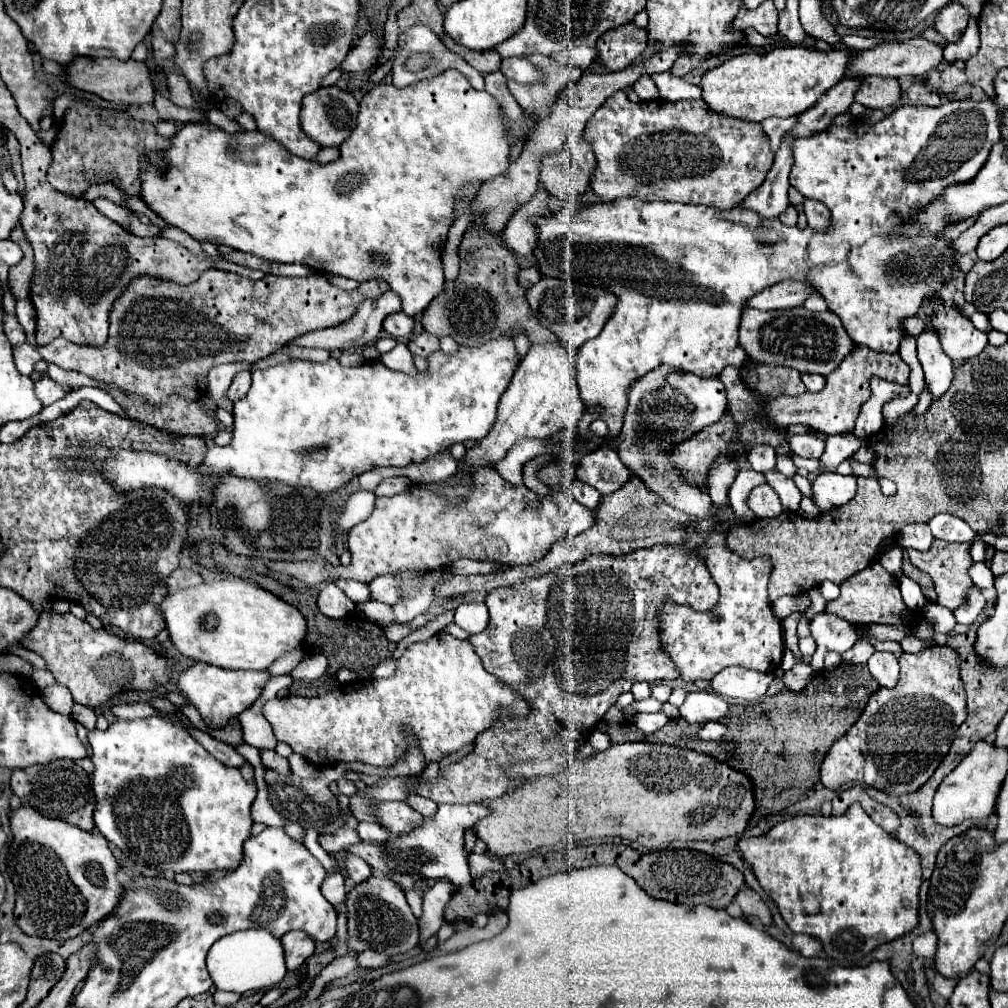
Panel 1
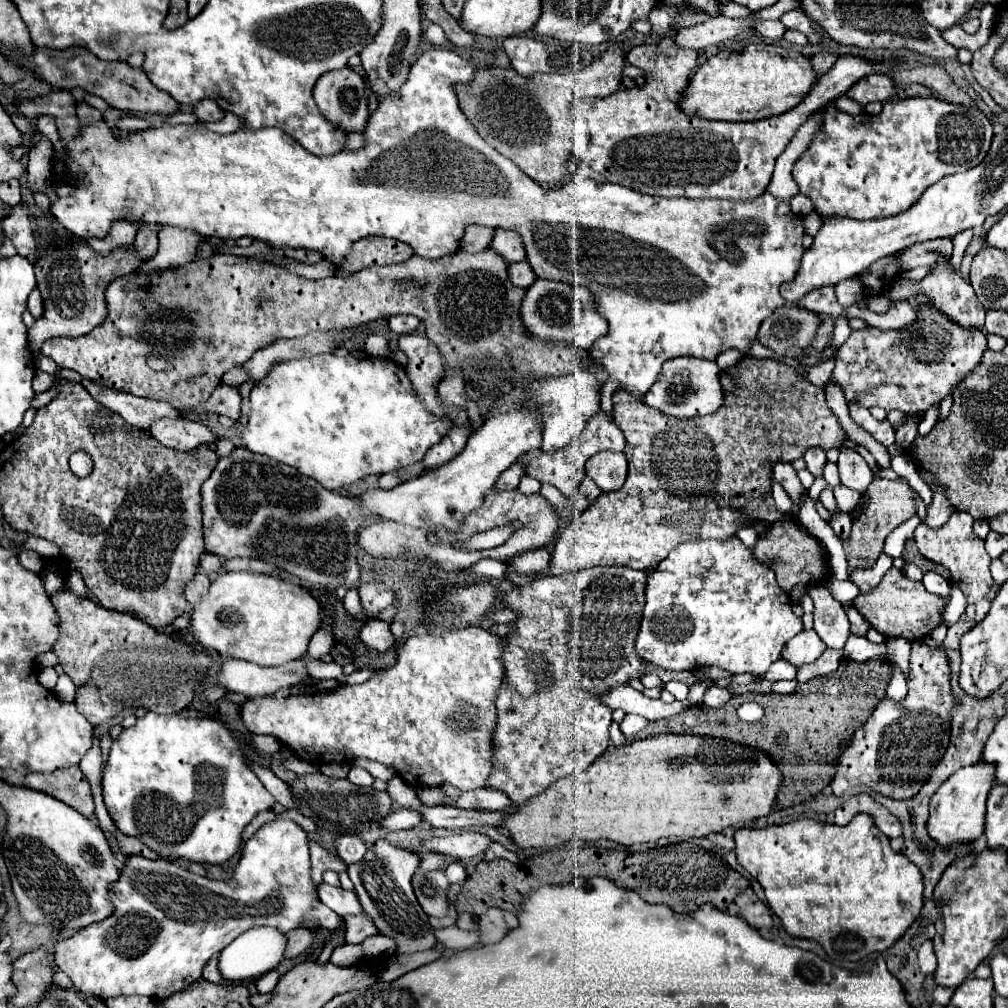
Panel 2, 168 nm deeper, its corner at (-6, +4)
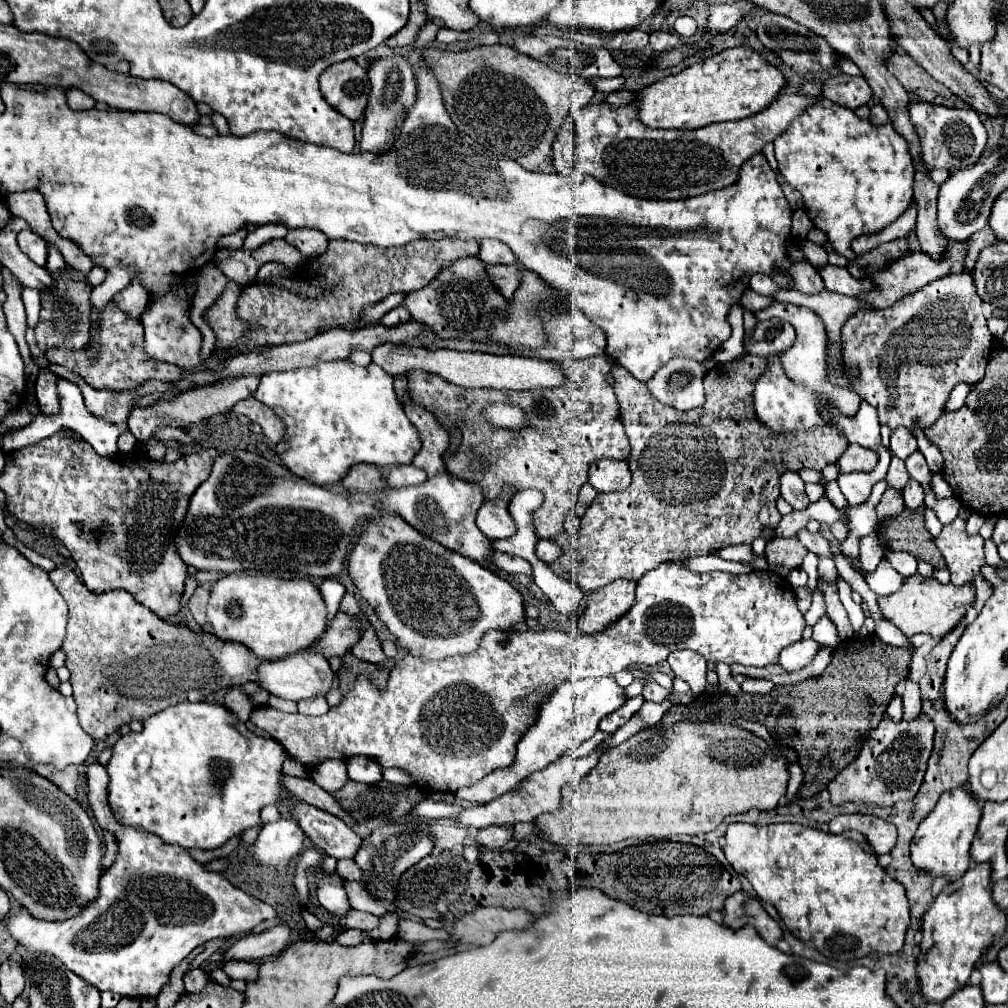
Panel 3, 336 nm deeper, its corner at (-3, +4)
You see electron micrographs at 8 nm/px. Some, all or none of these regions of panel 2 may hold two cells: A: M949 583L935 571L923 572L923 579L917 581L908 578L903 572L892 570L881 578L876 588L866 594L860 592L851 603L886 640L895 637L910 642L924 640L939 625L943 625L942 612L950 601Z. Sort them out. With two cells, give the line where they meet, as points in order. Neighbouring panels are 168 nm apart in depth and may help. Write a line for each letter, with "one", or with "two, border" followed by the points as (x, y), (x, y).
A: two, border (921, 581), (929, 592), (948, 597)

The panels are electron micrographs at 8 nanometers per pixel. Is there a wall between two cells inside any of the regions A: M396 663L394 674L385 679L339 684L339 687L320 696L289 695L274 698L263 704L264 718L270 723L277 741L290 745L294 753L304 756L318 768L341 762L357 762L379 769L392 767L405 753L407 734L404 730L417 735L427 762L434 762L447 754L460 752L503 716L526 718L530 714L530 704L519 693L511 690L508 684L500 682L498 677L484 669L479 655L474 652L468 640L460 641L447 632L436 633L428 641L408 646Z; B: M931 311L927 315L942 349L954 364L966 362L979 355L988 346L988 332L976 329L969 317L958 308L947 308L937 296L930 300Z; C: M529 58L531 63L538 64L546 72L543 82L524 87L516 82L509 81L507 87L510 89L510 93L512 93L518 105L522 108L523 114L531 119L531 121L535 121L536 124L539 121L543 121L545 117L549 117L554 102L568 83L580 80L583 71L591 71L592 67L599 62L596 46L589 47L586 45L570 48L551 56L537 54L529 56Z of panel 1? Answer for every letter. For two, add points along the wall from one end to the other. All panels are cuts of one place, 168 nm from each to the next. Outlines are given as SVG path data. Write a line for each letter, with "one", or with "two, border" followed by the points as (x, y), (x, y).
A: one
B: one
C: two, border (551, 56), (558, 65), (575, 65), (582, 71)

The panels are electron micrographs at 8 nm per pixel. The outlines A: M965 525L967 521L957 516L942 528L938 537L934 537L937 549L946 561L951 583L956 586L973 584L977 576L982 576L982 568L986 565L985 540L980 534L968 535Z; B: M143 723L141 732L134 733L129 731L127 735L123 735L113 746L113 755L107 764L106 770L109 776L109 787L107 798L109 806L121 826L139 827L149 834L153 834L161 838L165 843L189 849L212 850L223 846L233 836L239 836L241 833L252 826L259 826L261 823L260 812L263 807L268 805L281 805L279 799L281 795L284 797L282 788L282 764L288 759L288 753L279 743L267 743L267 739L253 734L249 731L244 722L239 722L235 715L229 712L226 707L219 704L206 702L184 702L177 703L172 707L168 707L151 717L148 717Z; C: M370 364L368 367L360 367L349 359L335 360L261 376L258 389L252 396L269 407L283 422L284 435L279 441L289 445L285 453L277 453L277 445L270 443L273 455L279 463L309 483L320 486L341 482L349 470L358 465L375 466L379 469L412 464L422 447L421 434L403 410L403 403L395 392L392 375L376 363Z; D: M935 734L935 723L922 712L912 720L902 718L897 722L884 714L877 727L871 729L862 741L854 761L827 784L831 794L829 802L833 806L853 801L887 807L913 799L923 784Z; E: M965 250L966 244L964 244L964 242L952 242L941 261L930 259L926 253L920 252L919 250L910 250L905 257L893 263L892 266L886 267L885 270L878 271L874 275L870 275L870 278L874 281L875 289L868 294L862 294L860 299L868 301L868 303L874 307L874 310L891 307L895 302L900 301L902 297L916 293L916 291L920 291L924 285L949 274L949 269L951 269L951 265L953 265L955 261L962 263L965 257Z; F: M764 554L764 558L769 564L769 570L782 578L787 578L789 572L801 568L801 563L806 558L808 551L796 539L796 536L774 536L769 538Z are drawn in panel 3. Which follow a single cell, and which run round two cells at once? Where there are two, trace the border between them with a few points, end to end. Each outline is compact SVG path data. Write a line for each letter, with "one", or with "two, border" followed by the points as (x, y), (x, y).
A: one
B: one
C: one
D: one
E: one
F: one

